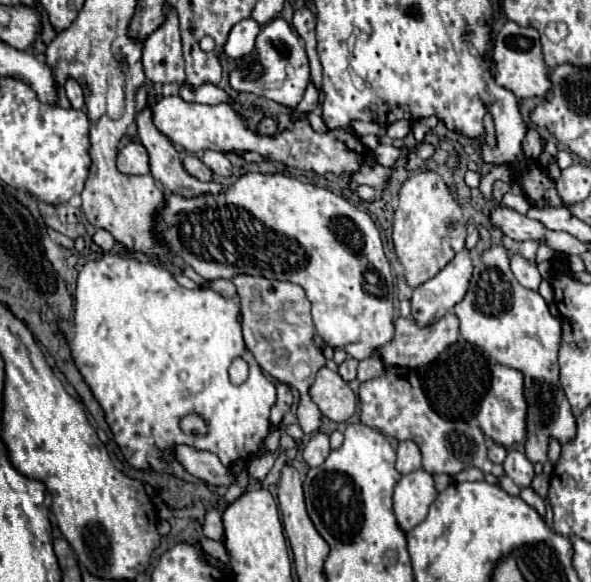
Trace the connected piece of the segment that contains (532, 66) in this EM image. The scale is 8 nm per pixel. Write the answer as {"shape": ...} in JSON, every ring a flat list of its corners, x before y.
{"shape":[[506,21,494,37,492,75,498,85,510,89,518,97,546,97,552,83,548,83,548,65,544,63,540,33,534,27,520,27,518,23]]}

